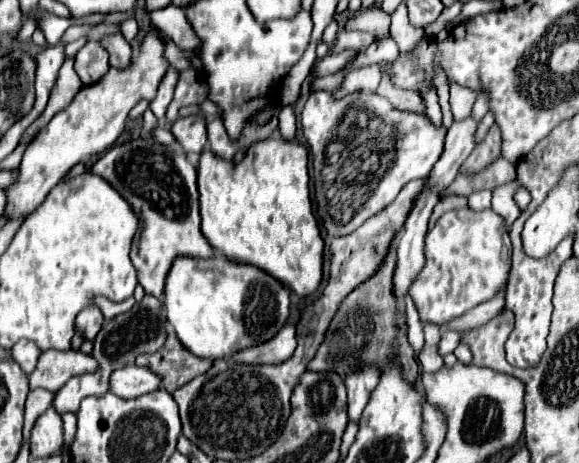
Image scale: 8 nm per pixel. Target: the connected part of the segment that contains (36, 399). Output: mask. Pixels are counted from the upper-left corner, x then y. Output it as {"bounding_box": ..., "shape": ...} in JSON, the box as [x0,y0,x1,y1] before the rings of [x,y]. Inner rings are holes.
{"bounding_box":[22,388,54,443],"shape":[[[42,388],[32,390],[28,394],[28,400],[25,402],[25,415],[22,429],[23,443],[29,441],[32,424],[36,420],[36,416],[40,416],[42,410],[46,410],[50,406],[52,398],[54,398],[54,394],[48,392],[48,390],[42,390]]]}

